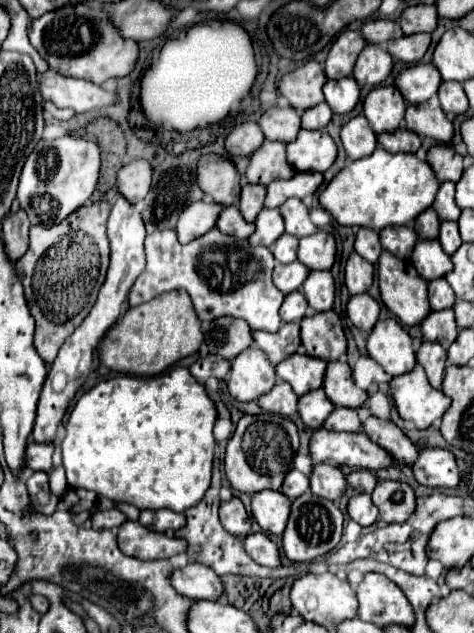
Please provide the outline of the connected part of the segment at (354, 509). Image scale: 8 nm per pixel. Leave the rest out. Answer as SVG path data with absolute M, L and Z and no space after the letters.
M356 494L348 502L348 514L360 526L372 526L378 520L378 510L368 494Z

